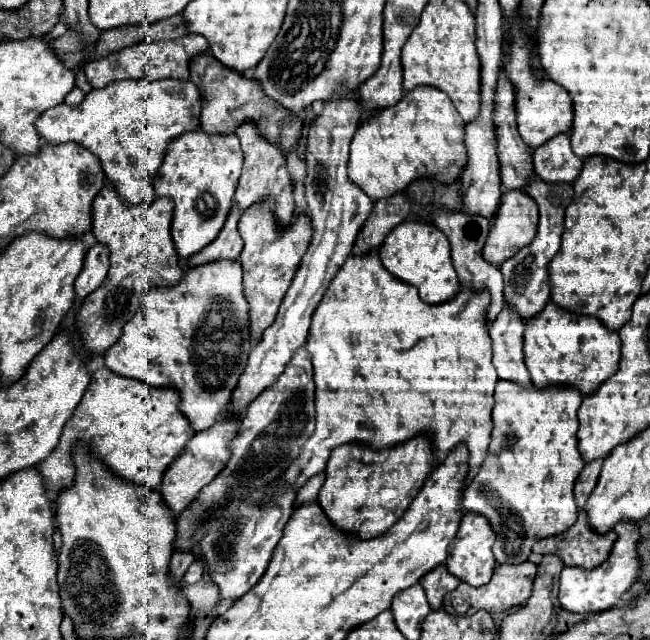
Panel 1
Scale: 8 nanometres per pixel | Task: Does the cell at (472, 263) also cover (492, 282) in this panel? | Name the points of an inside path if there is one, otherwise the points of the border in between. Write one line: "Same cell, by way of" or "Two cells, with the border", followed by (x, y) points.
Same cell, by way of (493, 275)

